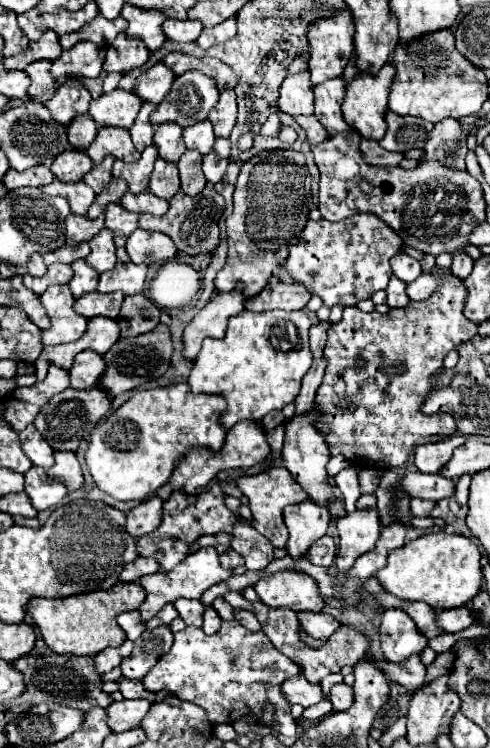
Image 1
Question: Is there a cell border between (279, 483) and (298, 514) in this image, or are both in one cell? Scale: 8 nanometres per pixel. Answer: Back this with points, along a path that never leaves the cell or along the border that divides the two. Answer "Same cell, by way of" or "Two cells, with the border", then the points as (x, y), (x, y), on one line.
Two cells, with the border (285, 547), (289, 537), (289, 533), (286, 524), (283, 520), (284, 509), (288, 505), (297, 505), (298, 503), (304, 503), (304, 501), (310, 500)

